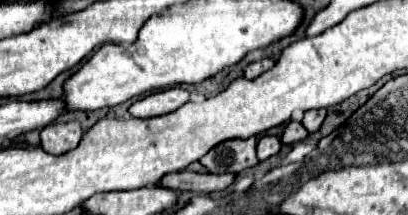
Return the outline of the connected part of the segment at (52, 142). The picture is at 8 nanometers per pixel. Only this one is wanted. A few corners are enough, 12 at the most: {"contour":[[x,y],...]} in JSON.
{"contour":[[77,121],[47,125],[41,147],[63,155],[79,145],[83,129]]}

